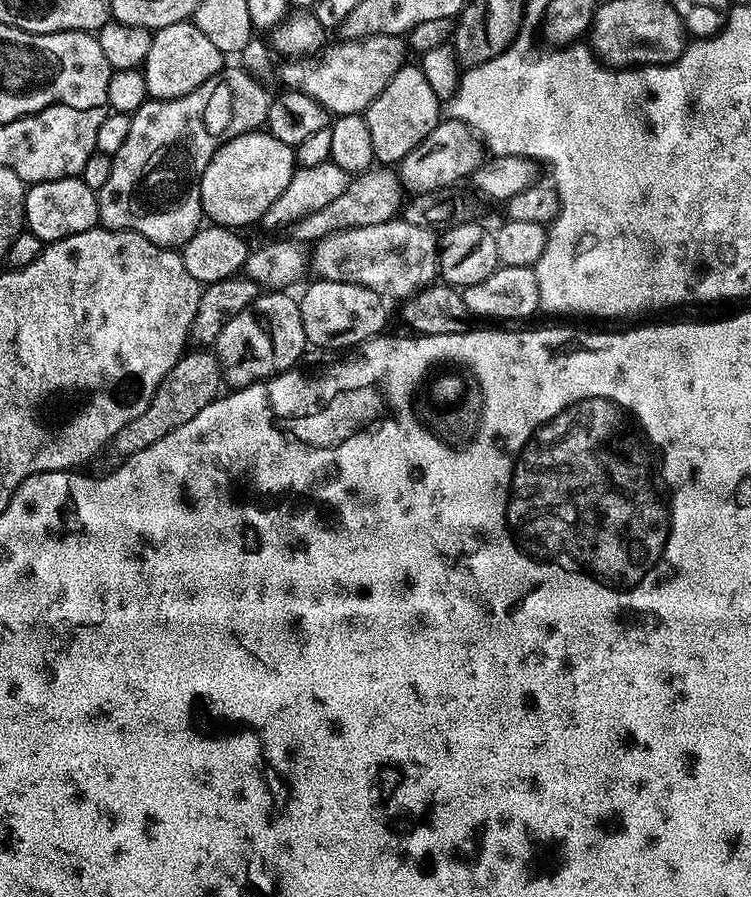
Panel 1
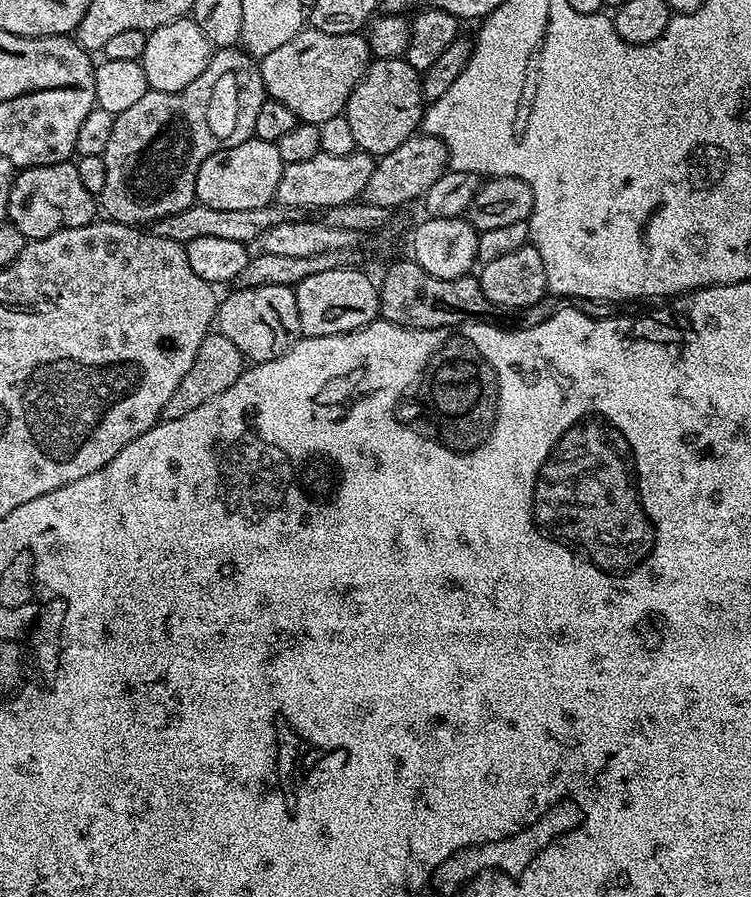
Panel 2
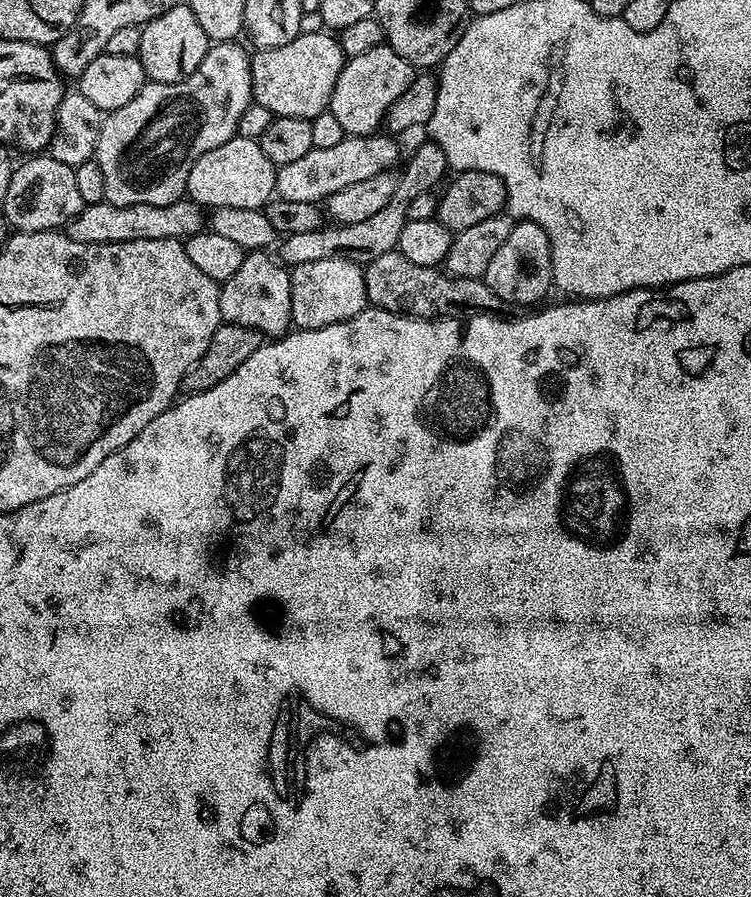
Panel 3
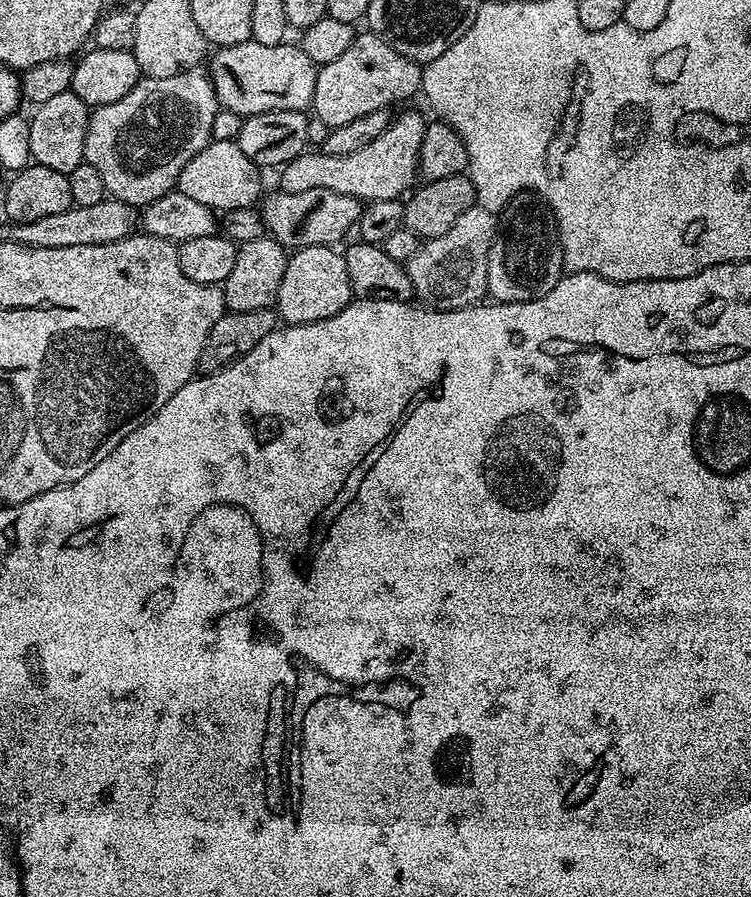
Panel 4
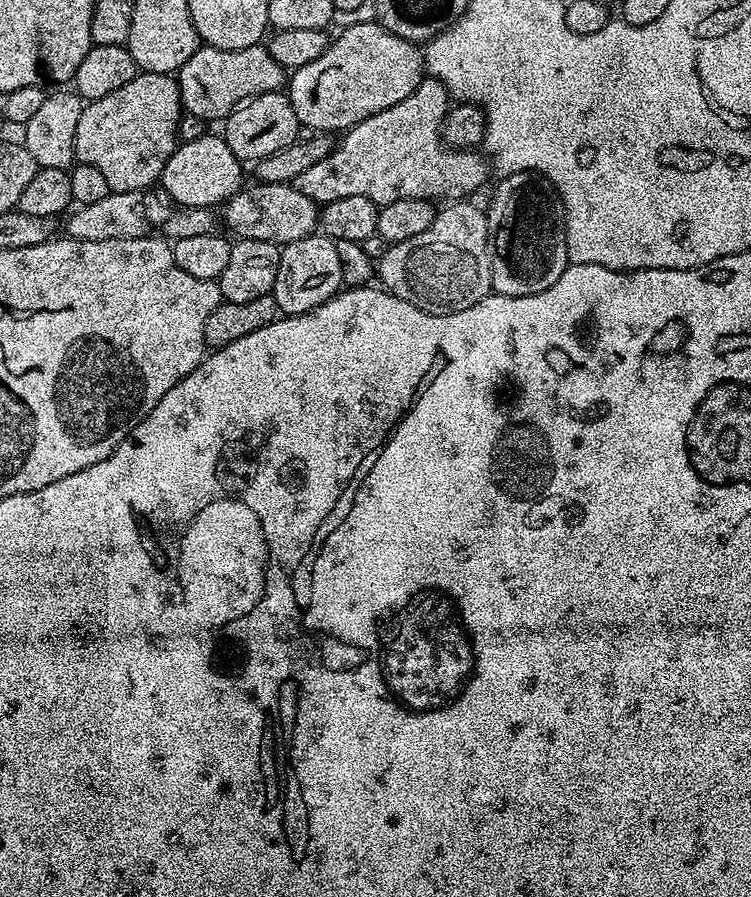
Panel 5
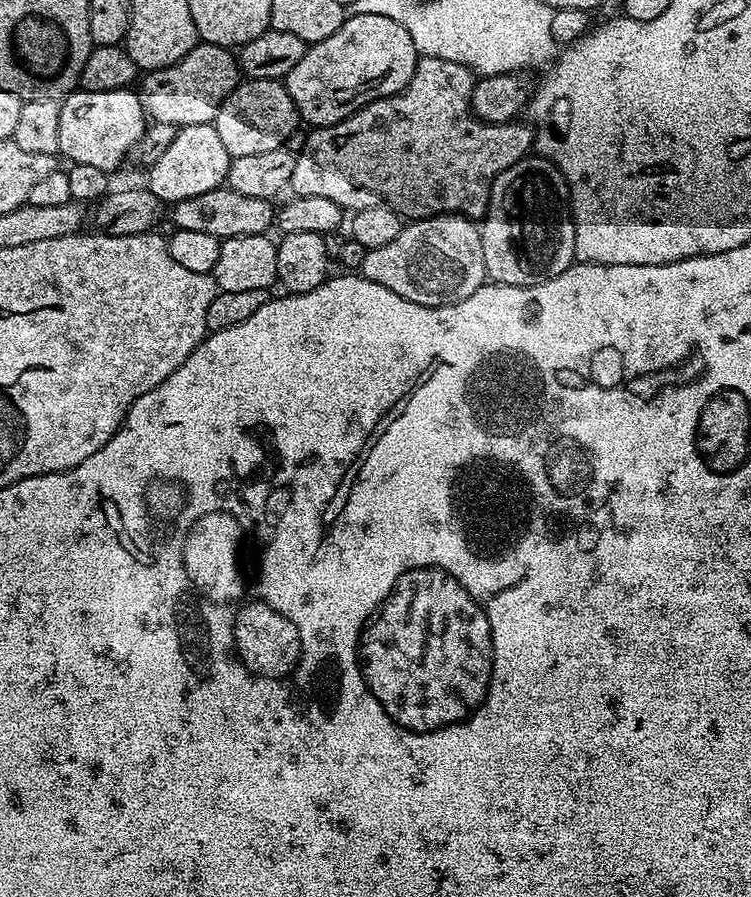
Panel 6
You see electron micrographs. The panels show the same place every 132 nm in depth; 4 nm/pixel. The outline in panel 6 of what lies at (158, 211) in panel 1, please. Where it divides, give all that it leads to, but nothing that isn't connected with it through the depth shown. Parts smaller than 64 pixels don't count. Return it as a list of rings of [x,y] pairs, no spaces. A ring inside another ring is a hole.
[[[132,88],[85,92],[77,90],[60,100],[58,118],[59,155],[72,164],[98,166],[111,173],[135,149],[146,129],[144,103]]]

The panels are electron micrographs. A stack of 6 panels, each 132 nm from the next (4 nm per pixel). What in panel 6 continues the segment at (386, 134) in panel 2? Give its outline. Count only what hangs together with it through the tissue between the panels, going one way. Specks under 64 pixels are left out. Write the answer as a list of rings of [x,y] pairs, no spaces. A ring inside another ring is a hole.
[[[384,10],[378,14],[349,15],[330,38],[305,47],[298,66],[282,82],[290,98],[294,98],[301,121],[324,128],[342,122],[370,102],[401,92],[414,78],[417,59],[414,38],[395,15]]]

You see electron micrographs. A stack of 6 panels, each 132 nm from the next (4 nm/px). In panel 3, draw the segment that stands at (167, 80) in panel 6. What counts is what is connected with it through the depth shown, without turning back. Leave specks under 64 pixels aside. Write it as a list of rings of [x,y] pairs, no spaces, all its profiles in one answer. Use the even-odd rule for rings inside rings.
[[[301,31],[286,46],[262,48],[251,53],[252,99],[272,112],[273,117],[302,118],[312,121],[328,111],[334,82],[344,69],[345,55],[331,31]]]

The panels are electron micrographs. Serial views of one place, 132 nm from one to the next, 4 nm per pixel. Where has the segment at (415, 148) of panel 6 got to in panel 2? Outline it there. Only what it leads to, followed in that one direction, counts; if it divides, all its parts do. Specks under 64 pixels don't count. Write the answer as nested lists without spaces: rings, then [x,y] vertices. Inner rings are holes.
[[[355,150],[345,155],[320,151],[314,158],[306,158],[306,162],[286,164],[278,182],[275,203],[282,208],[323,210],[359,201],[366,190],[366,182],[370,182],[370,174],[374,174],[376,162],[377,157],[369,152]]]

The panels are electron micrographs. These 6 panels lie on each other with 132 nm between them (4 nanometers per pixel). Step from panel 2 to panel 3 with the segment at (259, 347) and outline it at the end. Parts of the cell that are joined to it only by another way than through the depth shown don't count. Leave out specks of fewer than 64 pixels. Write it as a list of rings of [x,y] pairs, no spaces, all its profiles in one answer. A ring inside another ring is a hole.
[[[267,251],[248,252],[235,274],[220,284],[220,318],[225,324],[258,330],[261,337],[279,338],[293,327],[290,314],[291,271]]]

